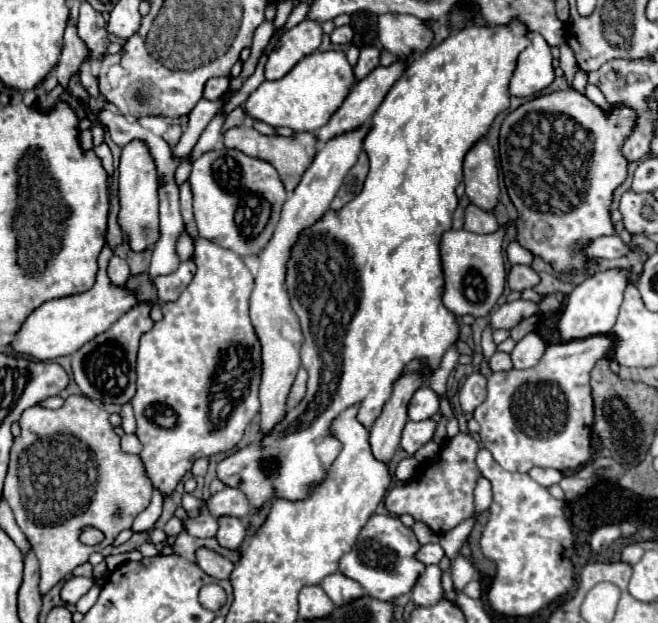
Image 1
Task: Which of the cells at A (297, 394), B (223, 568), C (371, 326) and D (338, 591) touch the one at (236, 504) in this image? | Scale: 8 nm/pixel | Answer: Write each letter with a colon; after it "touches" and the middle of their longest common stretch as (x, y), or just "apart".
A: apart
B: apart
C: touches (243, 494)
D: apart

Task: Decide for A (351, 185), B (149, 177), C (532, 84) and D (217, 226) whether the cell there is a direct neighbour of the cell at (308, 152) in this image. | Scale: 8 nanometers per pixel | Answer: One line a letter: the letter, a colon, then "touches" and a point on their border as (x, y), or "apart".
A: apart
B: apart
C: apart
D: touches (260, 160)

